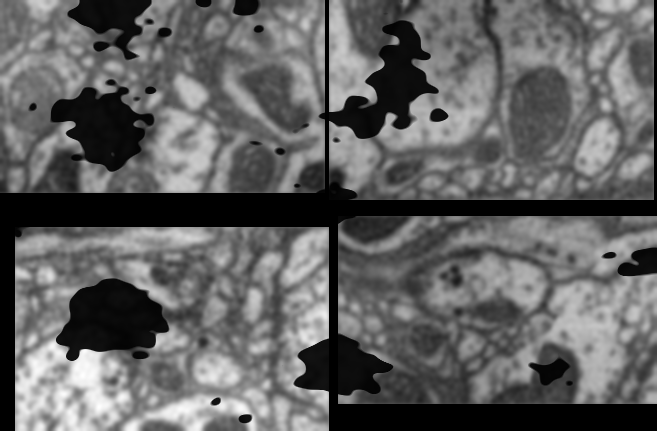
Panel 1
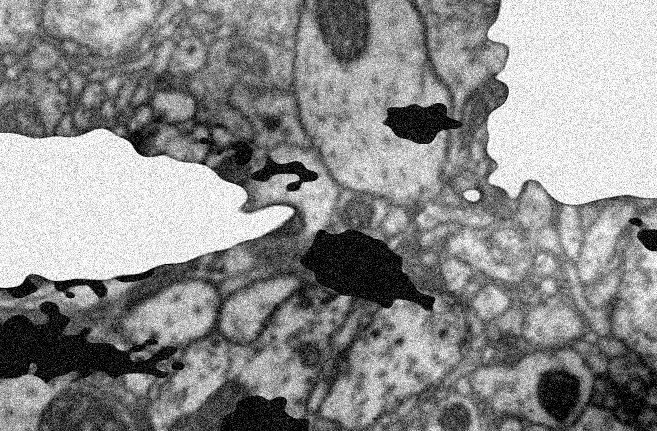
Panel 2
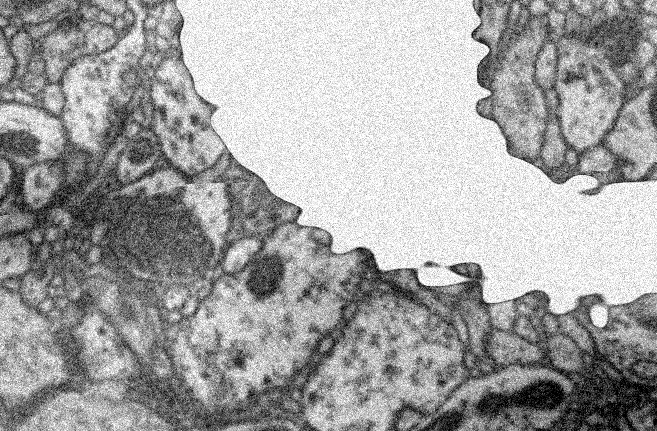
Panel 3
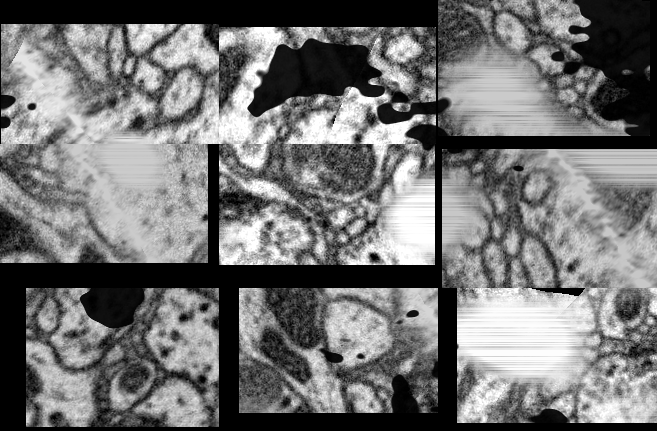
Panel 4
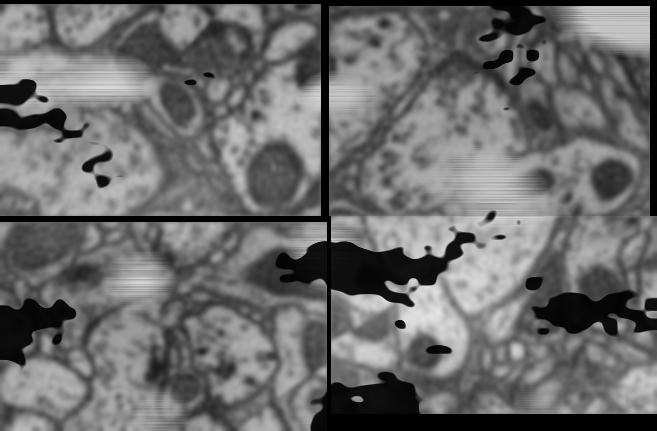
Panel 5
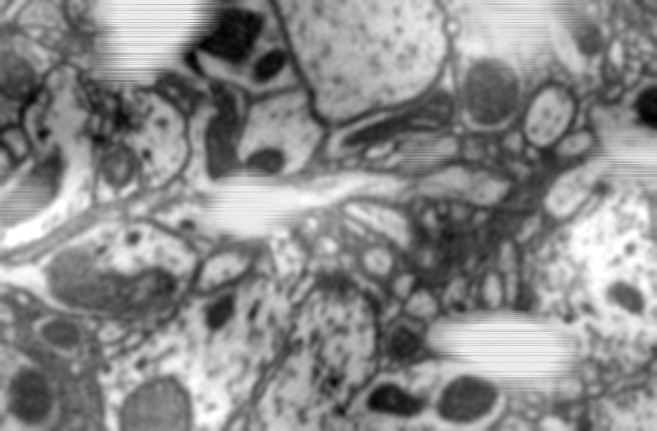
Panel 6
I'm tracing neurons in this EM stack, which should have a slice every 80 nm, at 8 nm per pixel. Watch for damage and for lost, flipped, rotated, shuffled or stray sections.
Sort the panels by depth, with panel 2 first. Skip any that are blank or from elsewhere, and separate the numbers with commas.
2, 1, 6, 5, 3, 4

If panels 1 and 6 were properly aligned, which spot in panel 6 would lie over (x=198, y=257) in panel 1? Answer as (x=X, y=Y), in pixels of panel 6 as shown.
(x=456, y=211)

